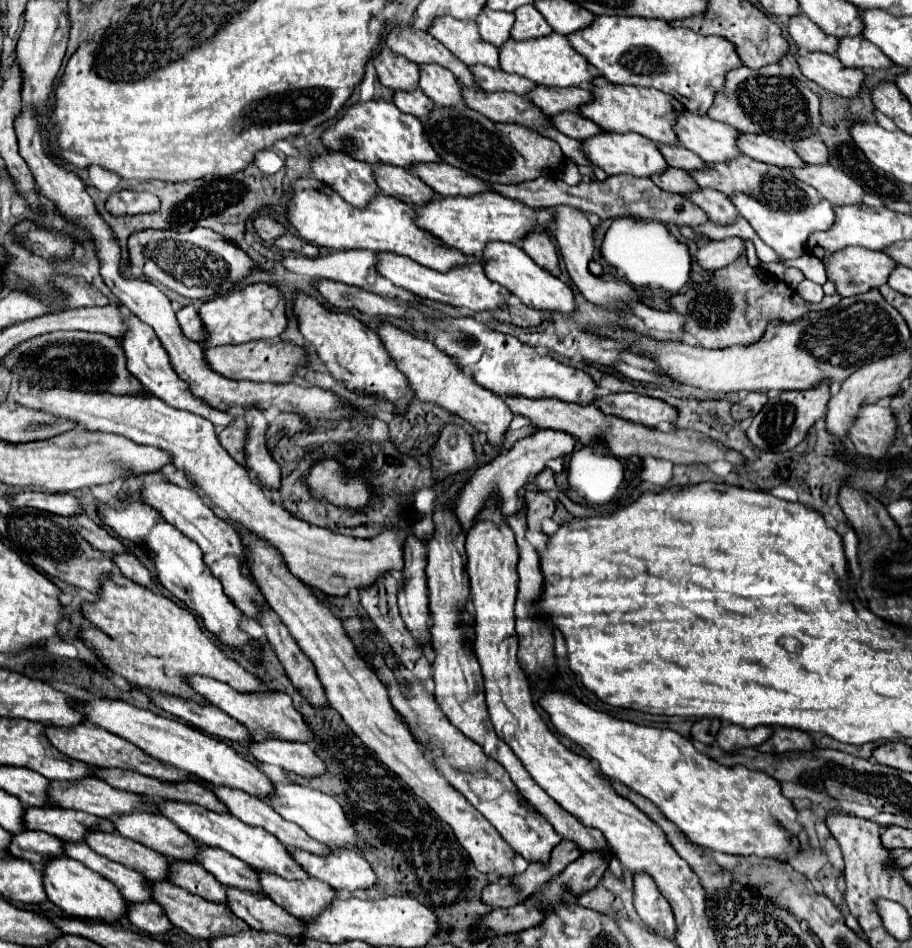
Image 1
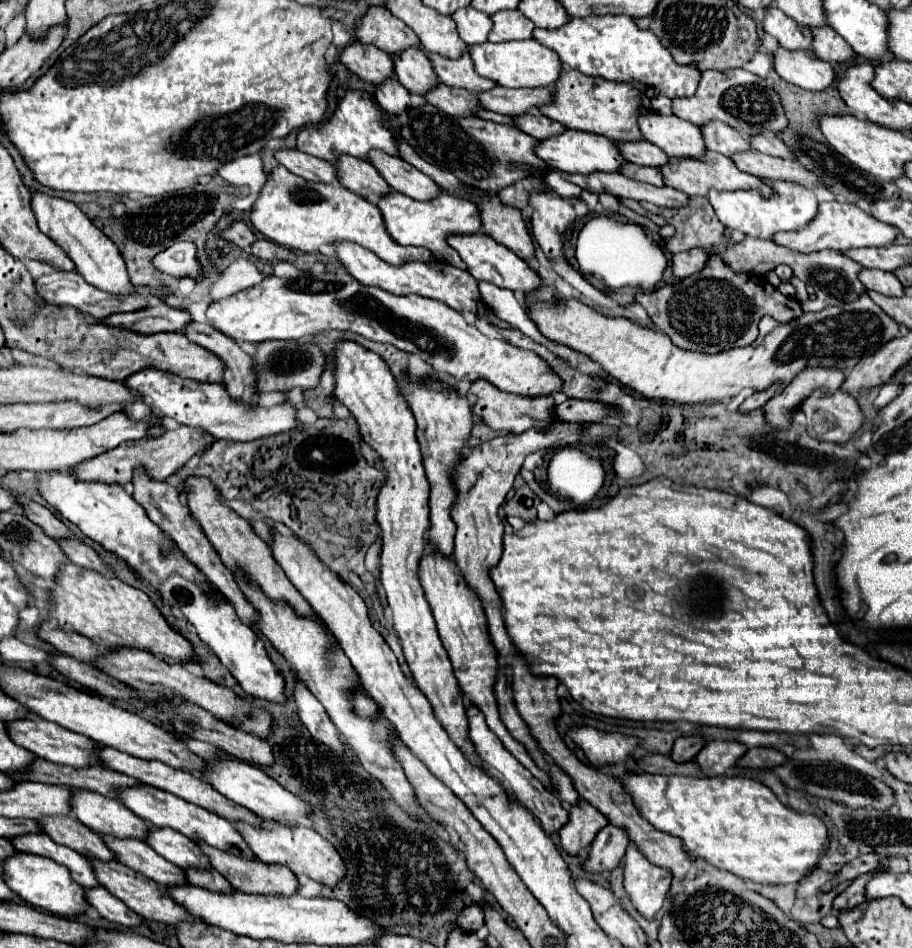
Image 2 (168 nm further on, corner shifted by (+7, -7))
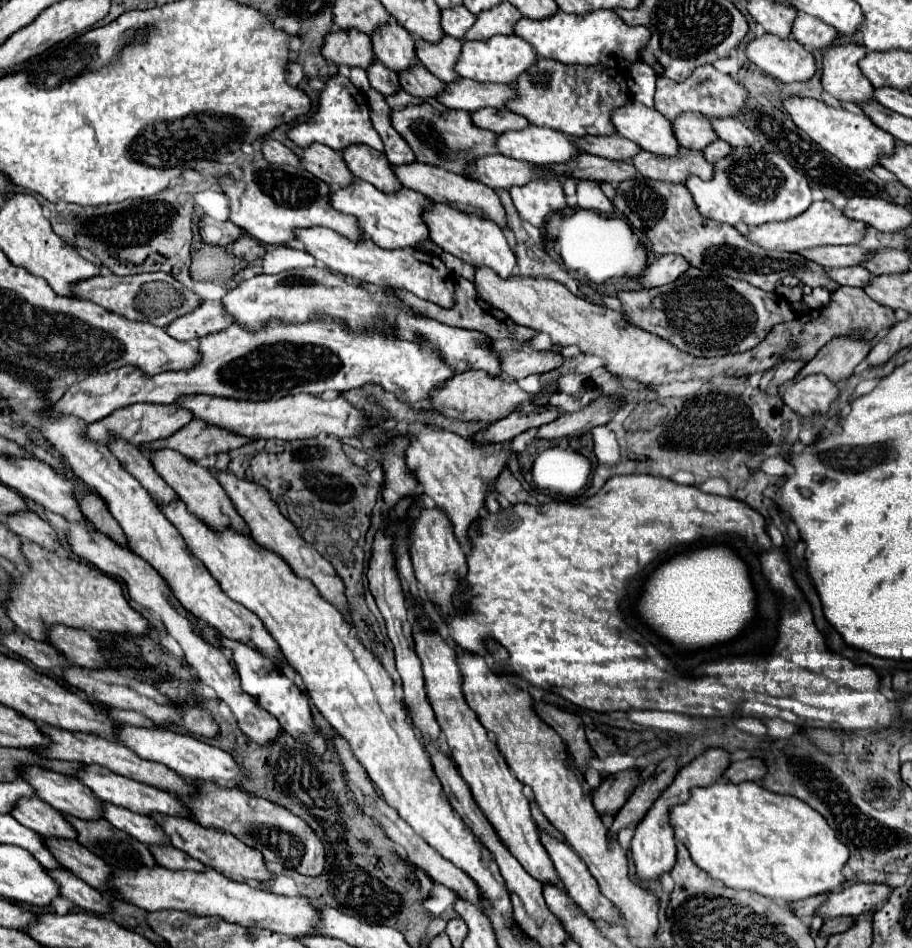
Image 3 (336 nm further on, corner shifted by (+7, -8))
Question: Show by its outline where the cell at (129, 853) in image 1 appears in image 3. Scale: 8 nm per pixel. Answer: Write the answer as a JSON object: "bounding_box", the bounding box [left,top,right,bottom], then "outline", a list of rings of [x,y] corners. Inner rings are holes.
{"bounding_box":[11,797,77,841],"outline":[[[39,797],[21,799],[11,815],[25,827],[33,829],[41,837],[57,837],[57,839],[71,839],[77,841],[77,831],[61,813],[57,813],[49,803],[41,801]]]}

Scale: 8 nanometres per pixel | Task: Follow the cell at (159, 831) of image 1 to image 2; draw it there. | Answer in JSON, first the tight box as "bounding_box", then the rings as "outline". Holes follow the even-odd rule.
{"bounding_box":[69,788,151,840],"outline":[[[73,788],[69,804],[75,818],[97,834],[145,840],[145,834],[151,826],[145,820],[137,818],[131,810],[127,810],[117,798],[97,792]]]}

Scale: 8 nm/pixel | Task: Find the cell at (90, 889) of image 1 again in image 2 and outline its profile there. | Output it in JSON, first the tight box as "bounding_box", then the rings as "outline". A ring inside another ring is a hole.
{"bounding_box":[1,852,89,916],"outline":[[[15,852],[11,858],[5,858],[1,866],[3,866],[3,880],[11,888],[11,892],[15,892],[19,898],[23,898],[27,904],[35,908],[41,908],[57,916],[75,916],[75,914],[81,914],[89,906],[85,902],[83,886],[77,886],[69,878],[69,872],[63,866],[57,866],[57,862],[49,858]]]}

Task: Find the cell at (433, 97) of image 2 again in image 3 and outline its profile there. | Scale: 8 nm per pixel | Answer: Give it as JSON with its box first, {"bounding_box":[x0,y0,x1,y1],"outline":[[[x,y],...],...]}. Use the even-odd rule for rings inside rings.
{"bounding_box":[399,65,443,99],"outline":[[[415,65],[413,69],[399,73],[399,81],[409,95],[421,99],[437,99],[437,91],[441,91],[443,87],[443,83],[421,65]]]}

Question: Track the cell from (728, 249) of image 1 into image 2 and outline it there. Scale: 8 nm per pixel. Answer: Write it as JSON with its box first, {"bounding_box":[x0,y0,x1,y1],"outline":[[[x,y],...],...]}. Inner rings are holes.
{"bounding_box":[671,250,709,278],"outline":[[[689,250],[689,252],[679,252],[673,254],[671,260],[671,270],[677,278],[685,278],[689,274],[695,274],[701,270],[701,266],[705,266],[705,262],[709,260],[709,256],[703,250]]]}

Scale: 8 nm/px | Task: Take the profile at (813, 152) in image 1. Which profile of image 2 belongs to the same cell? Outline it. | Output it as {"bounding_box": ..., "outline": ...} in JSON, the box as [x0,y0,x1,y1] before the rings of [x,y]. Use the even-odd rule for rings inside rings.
{"bounding_box":[749,134,793,158],"outline":[[[755,134],[755,136],[749,136],[749,142],[751,142],[751,148],[757,150],[757,152],[763,152],[763,154],[771,154],[771,156],[777,156],[777,158],[791,158],[793,156],[789,154],[787,146],[777,138],[777,136],[765,136],[765,134]]]}

